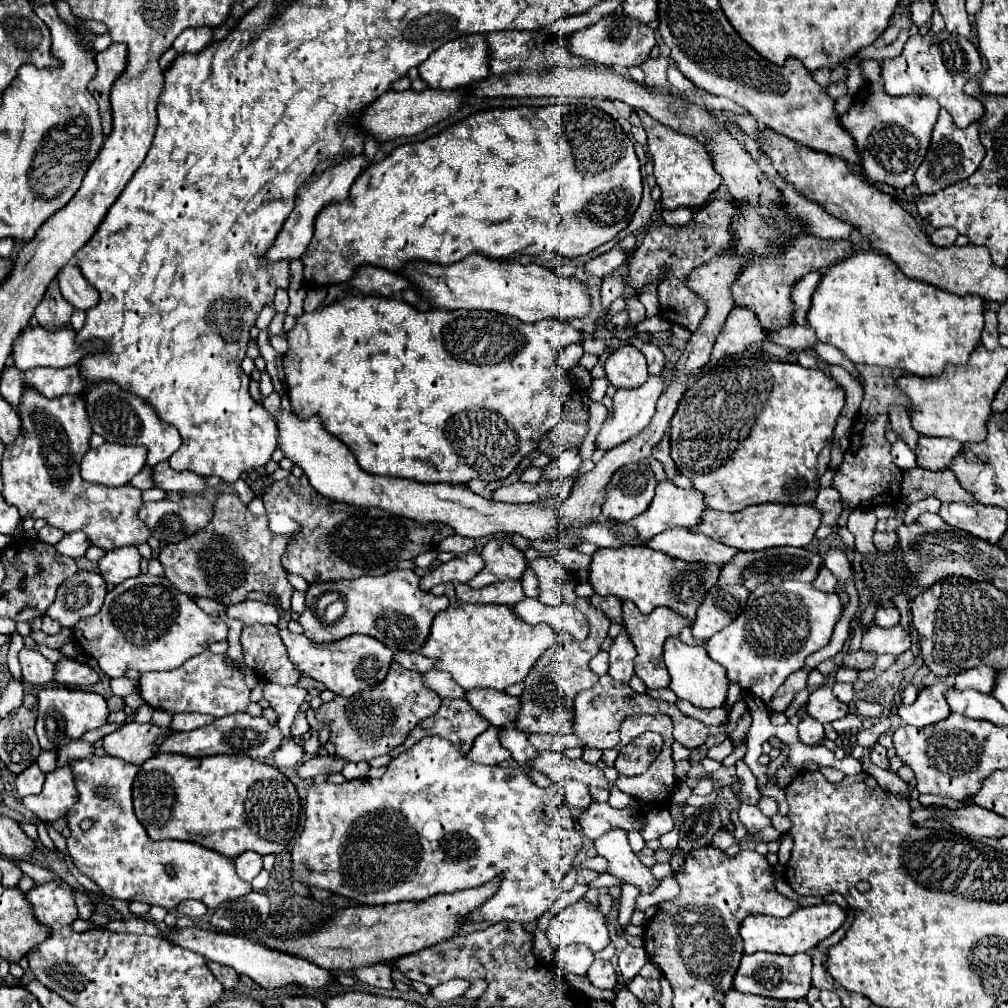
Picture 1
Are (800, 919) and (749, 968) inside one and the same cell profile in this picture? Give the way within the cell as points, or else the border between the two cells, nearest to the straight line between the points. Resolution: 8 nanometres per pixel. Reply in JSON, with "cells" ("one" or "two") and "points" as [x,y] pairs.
{"cells":"two","points":[[744,954],[764,952],[792,956],[798,953],[810,953]]}

